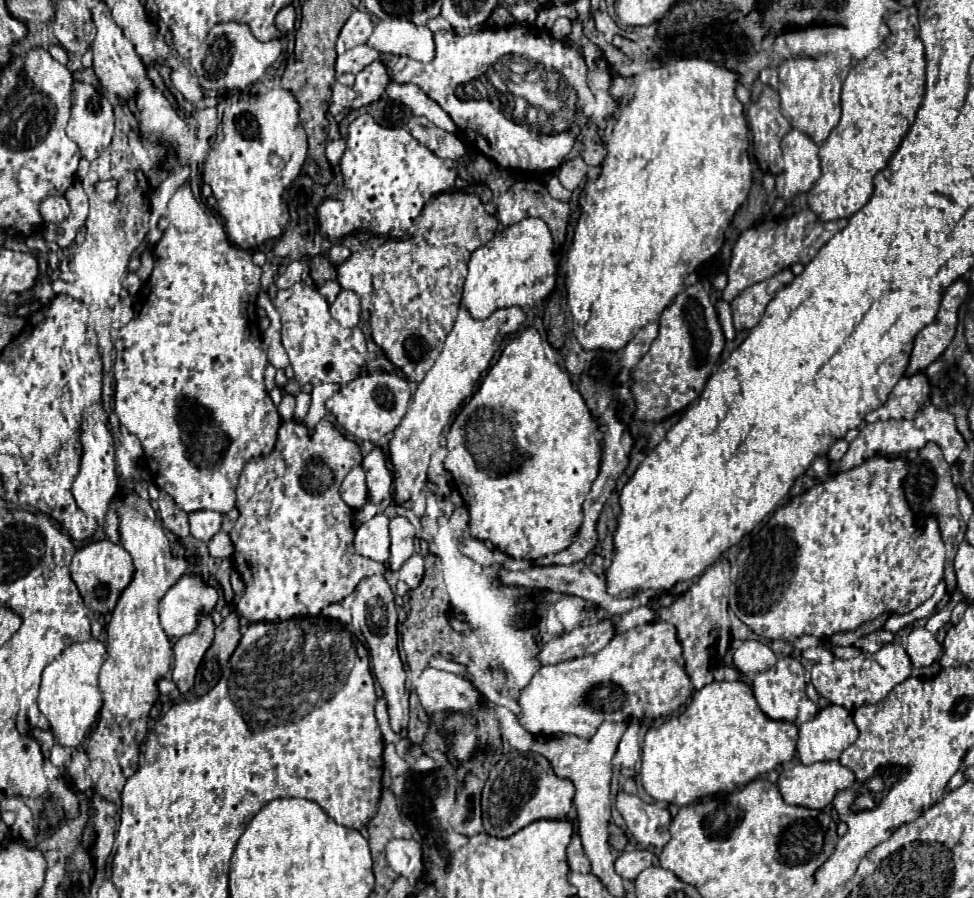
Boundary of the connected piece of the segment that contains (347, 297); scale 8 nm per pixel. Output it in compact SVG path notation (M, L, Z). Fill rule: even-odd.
M340 291L336 301L330 305L332 317L342 327L356 327L360 321L360 297L352 291Z

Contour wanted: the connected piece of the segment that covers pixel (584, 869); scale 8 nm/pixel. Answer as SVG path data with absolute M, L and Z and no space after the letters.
M566 847L566 863L568 863L572 869L576 869L578 873L588 873L588 871L590 871L586 857L584 857L582 853L570 853L568 847Z

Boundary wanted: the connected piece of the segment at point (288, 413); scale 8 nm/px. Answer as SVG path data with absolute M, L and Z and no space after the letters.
M284 395L280 405L278 405L278 415L282 417L282 421L290 421L292 419L292 413L294 413L294 397L290 395Z

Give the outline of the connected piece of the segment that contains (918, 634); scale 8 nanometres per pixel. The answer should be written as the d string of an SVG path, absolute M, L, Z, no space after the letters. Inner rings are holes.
M924 627L910 631L910 635L904 639L904 651L906 651L914 669L930 667L932 663L938 661L940 653L942 653L934 635L928 633Z

